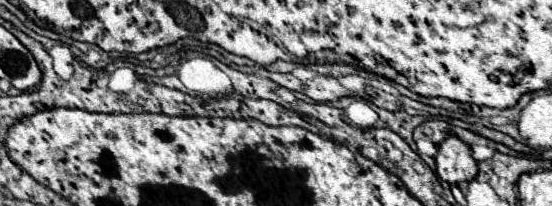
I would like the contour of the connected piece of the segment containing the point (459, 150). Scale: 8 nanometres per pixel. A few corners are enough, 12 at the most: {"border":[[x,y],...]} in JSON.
{"border":[[455,135],[439,145],[437,175],[451,185],[471,181],[477,161]]}

